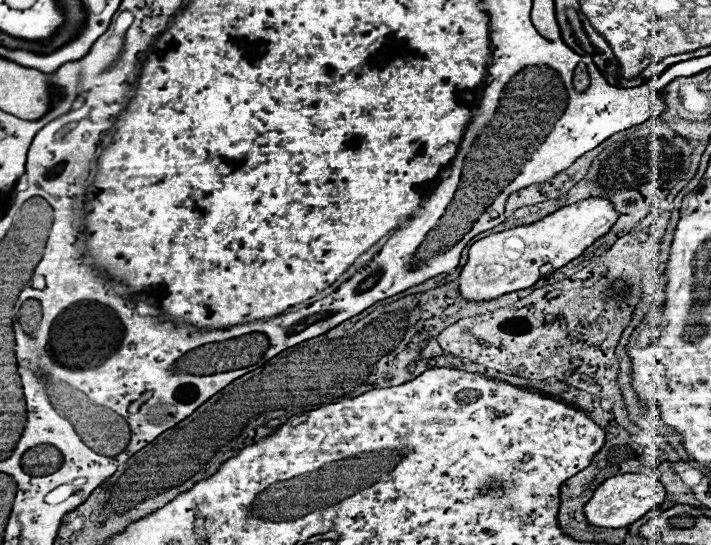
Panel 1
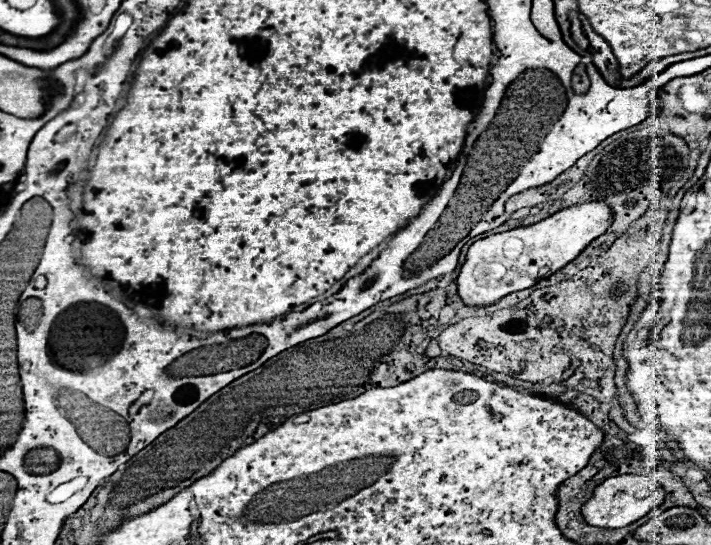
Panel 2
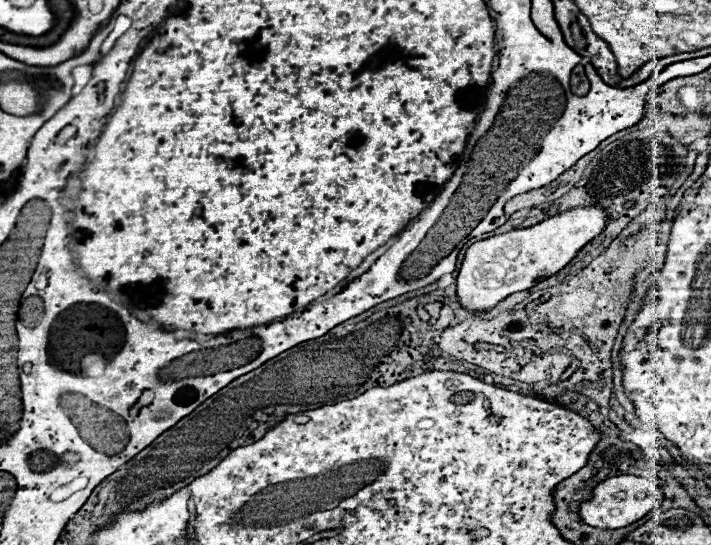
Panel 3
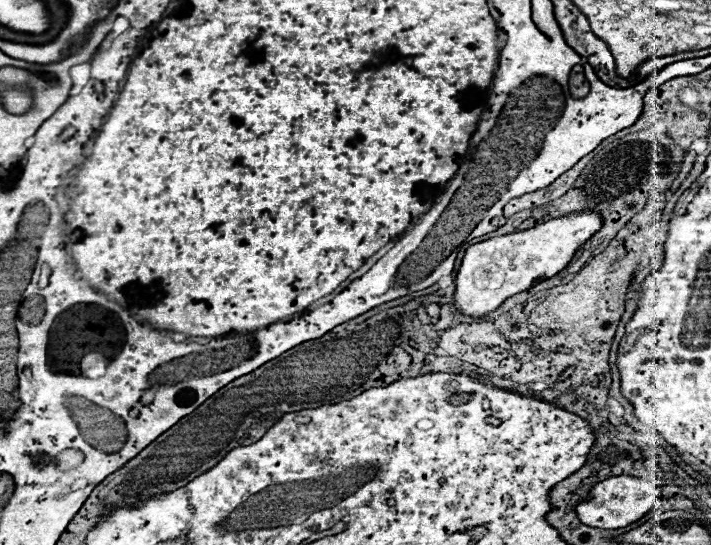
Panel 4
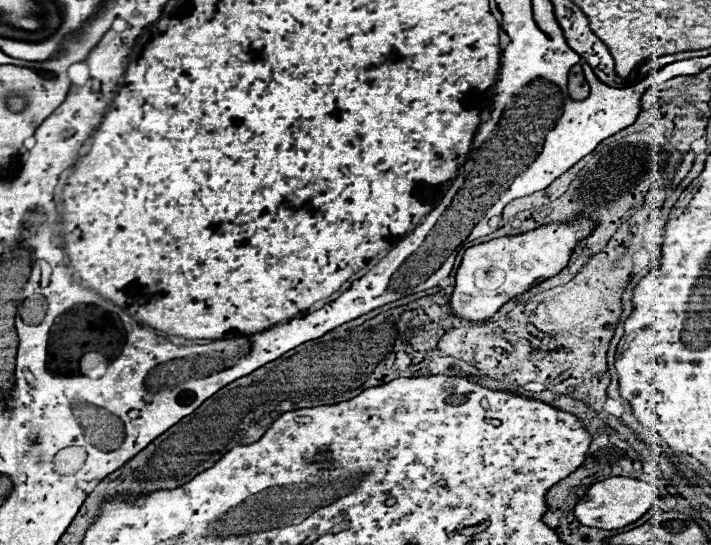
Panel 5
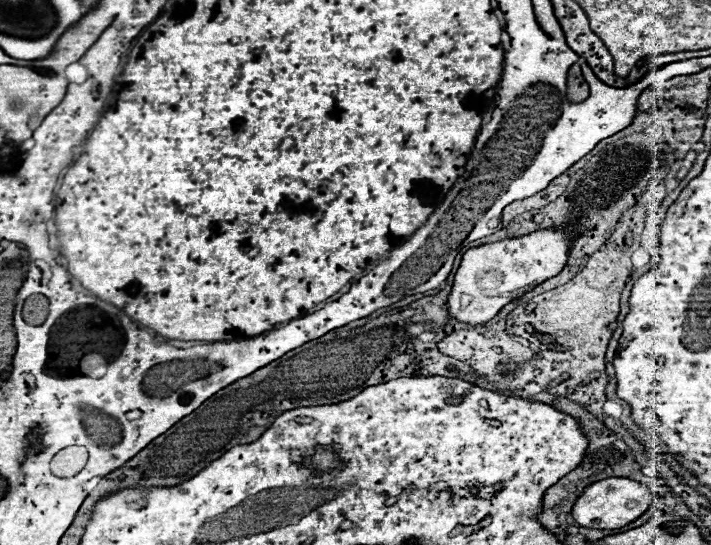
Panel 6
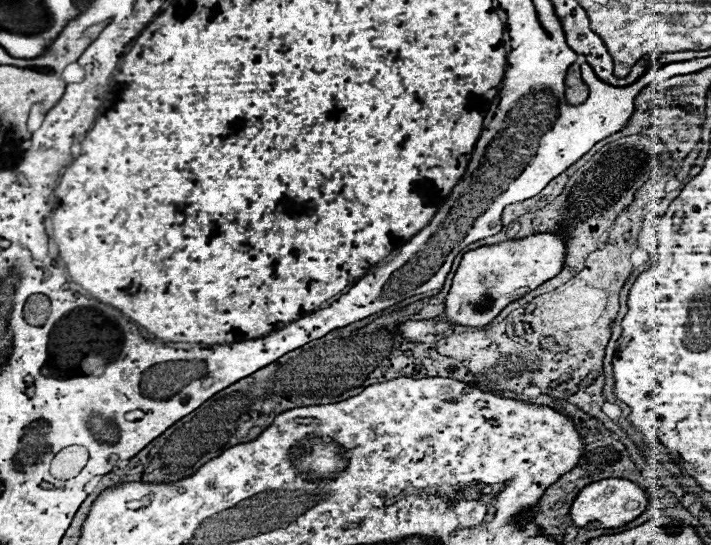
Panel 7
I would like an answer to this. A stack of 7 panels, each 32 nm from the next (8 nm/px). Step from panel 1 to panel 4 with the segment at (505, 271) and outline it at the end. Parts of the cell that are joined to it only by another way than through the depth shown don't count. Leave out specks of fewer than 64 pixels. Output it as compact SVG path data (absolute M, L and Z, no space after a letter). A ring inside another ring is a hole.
M578 210L568 216L552 218L522 232L510 232L478 244L472 244L462 260L456 276L454 302L466 316L482 318L496 310L506 298L530 290L538 280L556 276L572 260L576 250L602 228L602 214L594 210Z

